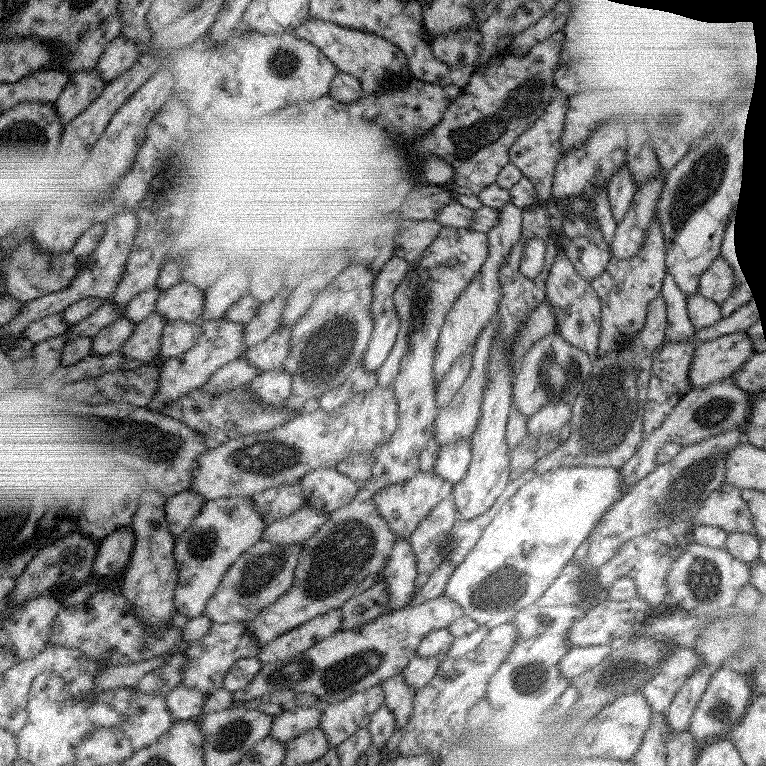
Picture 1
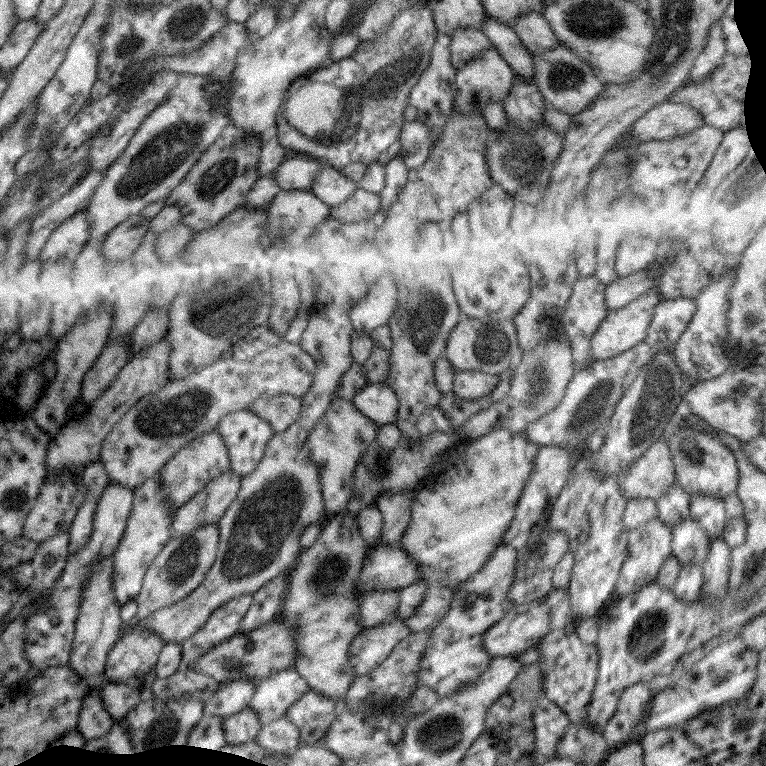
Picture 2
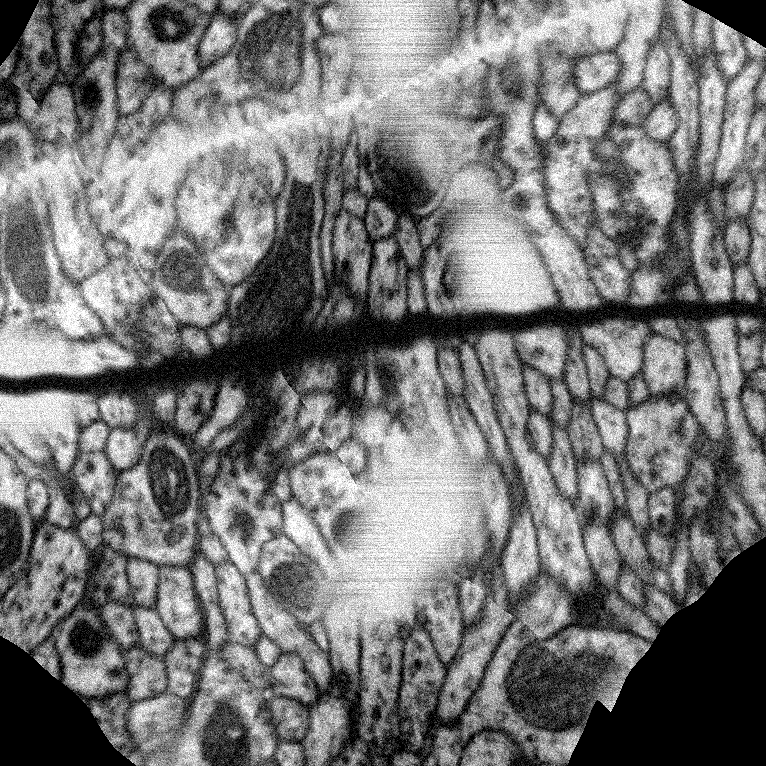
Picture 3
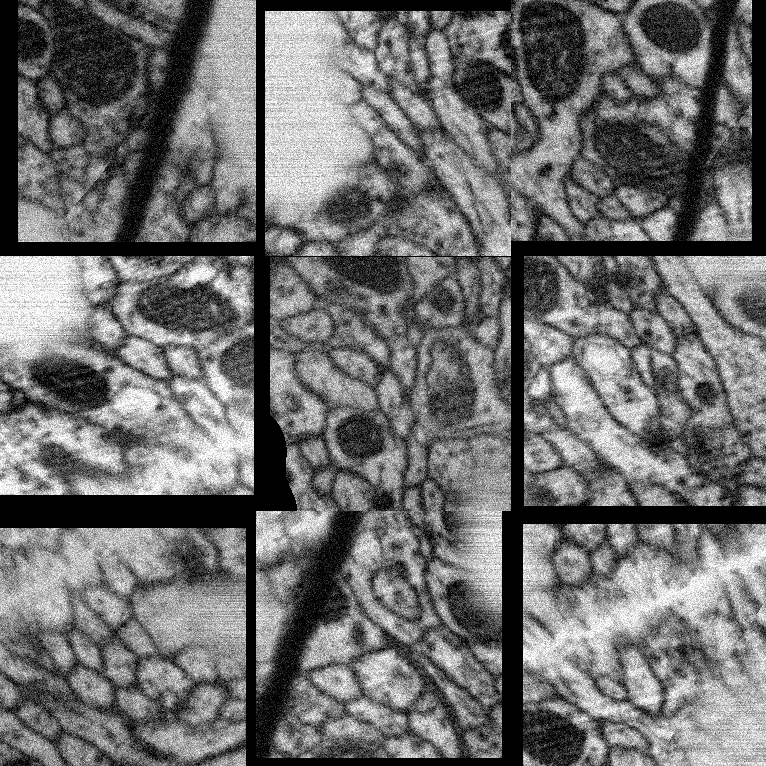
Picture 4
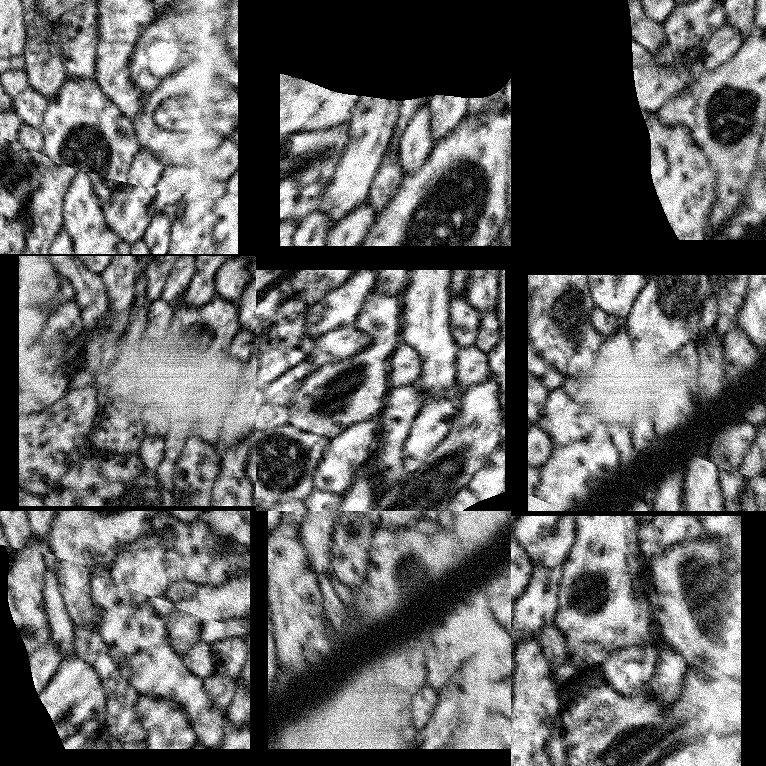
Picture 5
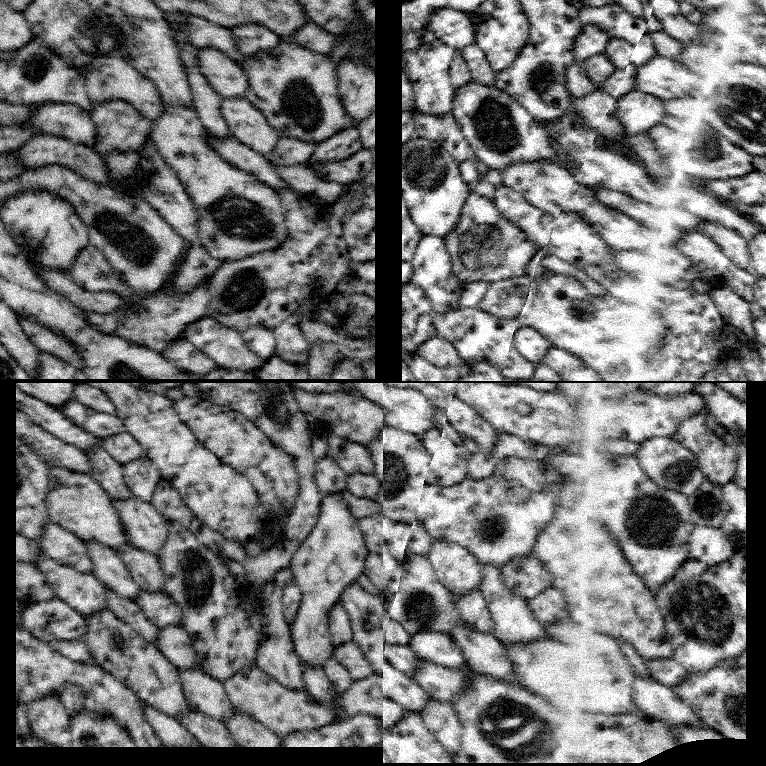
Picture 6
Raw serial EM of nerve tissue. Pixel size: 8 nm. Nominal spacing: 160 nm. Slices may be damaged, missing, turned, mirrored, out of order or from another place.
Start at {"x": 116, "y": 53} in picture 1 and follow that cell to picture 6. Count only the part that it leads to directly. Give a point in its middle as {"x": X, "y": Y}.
{"x": 201, "y": 690}

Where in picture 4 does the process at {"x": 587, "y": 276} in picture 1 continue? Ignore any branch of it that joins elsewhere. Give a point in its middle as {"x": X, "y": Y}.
{"x": 447, "y": 463}

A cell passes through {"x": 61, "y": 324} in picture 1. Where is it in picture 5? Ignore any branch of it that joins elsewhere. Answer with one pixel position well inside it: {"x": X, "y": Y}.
{"x": 230, "y": 655}

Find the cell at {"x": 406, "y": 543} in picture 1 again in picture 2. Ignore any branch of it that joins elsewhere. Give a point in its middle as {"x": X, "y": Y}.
{"x": 322, "y": 599}

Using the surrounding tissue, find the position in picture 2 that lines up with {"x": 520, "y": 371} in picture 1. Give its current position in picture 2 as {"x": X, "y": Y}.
{"x": 441, "y": 349}

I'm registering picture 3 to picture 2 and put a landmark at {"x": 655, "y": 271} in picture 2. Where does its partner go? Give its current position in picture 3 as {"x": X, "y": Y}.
{"x": 97, "y": 78}

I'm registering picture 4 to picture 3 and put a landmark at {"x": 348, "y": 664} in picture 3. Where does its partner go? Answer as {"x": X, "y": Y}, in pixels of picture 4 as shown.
{"x": 579, "y": 399}

